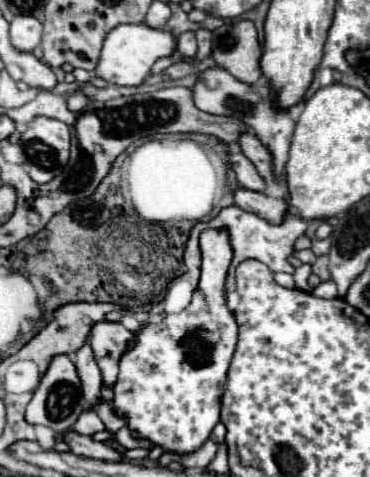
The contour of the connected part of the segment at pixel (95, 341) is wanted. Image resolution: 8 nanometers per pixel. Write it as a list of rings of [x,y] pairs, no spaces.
[[[99,322],[91,330],[89,344],[95,354],[95,362],[103,374],[103,386],[113,390],[119,372],[119,360],[127,350],[127,342],[135,338],[121,322]]]

